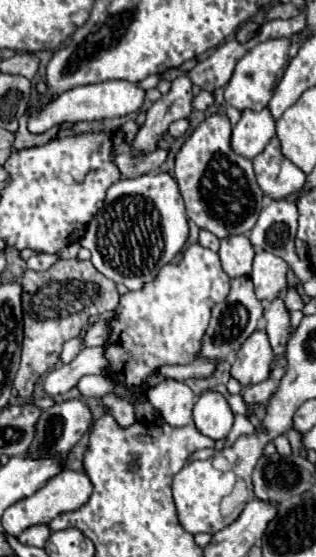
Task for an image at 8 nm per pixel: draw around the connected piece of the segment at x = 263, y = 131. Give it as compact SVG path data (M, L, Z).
M267 108L263 112L243 110L239 122L233 126L231 132L231 148L239 156L255 158L259 152L263 152L263 148L269 144L273 136L275 120L271 120Z

